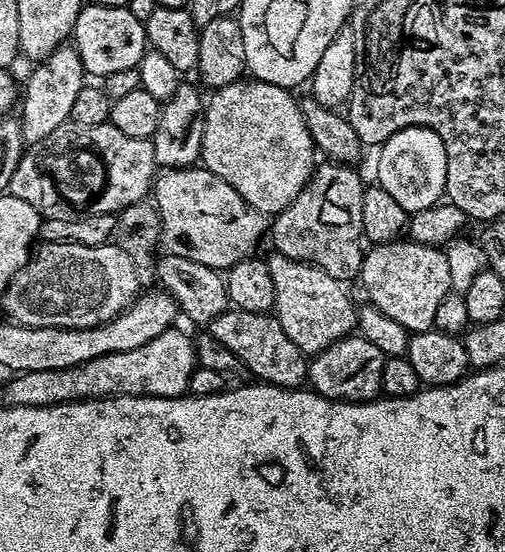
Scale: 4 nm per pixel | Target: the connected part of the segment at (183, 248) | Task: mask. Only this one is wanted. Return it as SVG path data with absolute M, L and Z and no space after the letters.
M166 168L161 171L155 177L154 185L152 187L152 201L158 208L158 218L162 221L162 241L161 245L165 247L167 251L176 256L187 257L188 260L194 260L199 264L207 265L208 268L212 268L219 272L225 272L230 269L231 266L240 264L240 260L251 257L255 253L254 250L258 246L258 241L264 238L264 235L268 230L268 218L267 215L260 213L256 208L252 208L252 204L248 204L244 200L244 196L240 196L240 192L236 192L236 188L232 188L232 184L228 184L224 180L220 180L220 176L216 176L211 170L205 168Z

